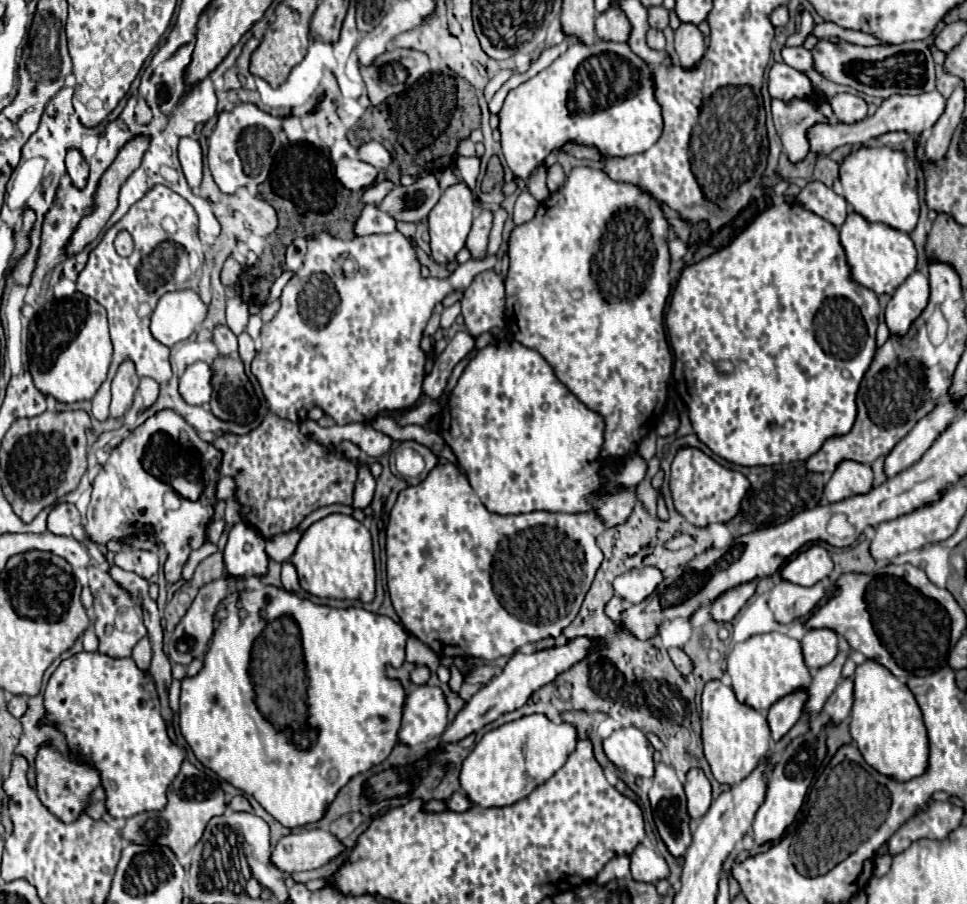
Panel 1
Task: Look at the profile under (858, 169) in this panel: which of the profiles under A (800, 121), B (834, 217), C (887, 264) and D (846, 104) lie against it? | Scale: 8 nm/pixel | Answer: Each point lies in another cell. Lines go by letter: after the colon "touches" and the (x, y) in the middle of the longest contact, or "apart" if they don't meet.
A: apart
B: touches (845, 199)
C: touches (878, 221)
D: apart

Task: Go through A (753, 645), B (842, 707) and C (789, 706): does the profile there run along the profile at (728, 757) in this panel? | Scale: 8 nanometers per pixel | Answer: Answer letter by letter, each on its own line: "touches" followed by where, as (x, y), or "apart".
A: touches (742, 702)
B: apart
C: touches (769, 727)

